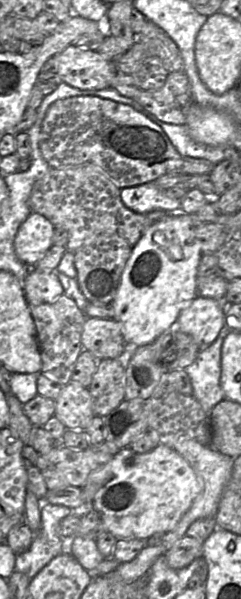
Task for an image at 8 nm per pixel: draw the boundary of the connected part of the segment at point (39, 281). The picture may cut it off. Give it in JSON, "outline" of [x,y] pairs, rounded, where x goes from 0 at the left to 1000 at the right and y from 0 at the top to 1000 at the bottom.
{"outline":[[[129,447],[91,467],[91,481],[116,509],[224,504],[266,489],[232,451]]]}

